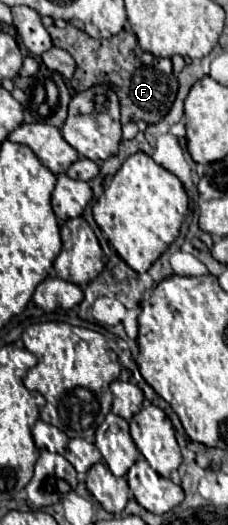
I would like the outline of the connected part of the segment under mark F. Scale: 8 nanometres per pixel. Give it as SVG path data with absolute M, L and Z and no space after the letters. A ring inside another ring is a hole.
M53 25L49 27L49 35L53 45L65 49L77 63L71 87L75 91L85 91L93 85L111 87L121 101L121 123L145 121L147 125L153 125L169 113L177 95L177 77L173 75L171 59L161 59L141 51L141 47L137 47L137 37L131 31L121 31L121 37L93 39L73 25L67 25L65 29Z

